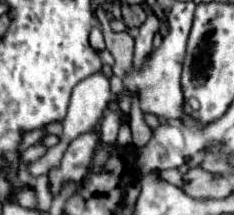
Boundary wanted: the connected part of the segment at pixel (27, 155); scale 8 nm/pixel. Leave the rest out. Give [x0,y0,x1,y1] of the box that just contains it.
[22,145,46,163]

